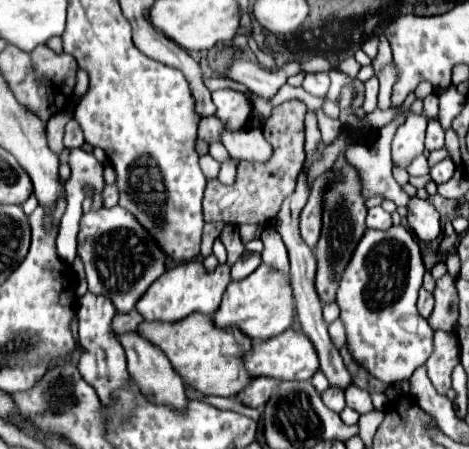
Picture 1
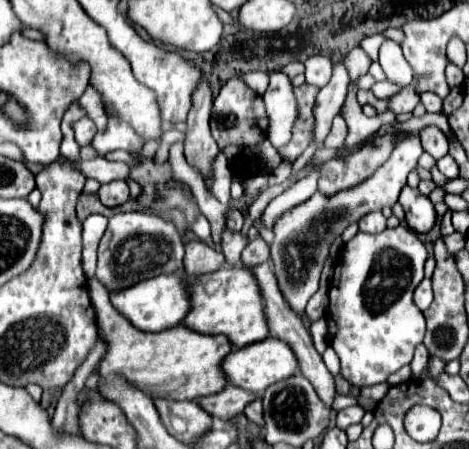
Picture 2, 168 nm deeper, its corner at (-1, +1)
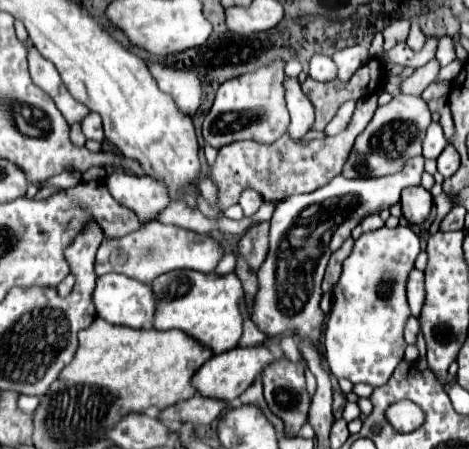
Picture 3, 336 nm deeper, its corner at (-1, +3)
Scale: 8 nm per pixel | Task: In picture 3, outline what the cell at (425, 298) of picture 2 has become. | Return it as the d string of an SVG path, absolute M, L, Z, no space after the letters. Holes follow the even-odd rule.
M413 269L413 273L409 273L407 301L409 301L411 313L413 313L415 317L419 317L421 307L423 307L423 303L425 303L425 277L423 277L423 271Z

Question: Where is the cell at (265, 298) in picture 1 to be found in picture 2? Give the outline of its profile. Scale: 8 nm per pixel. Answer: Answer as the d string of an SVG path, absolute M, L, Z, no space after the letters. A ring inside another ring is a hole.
M225 265L215 273L199 275L189 279L189 295L193 299L193 307L189 307L189 315L183 319L185 327L209 335L225 335L235 349L263 341L269 335L265 313L261 311L263 303L259 285L249 271Z

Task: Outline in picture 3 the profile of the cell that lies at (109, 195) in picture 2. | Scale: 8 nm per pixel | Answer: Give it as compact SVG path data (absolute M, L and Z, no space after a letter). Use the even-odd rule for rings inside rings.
M113 171L103 179L111 197L137 213L141 221L153 221L161 209L169 205L169 191L159 179L135 177Z

